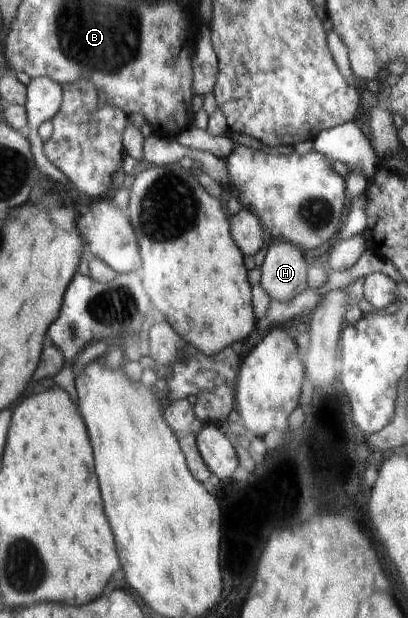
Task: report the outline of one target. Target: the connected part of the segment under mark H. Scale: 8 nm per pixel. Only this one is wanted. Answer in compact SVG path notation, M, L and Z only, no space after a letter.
M272 240L261 271L260 286L271 300L288 302L307 289L307 263L289 242Z

